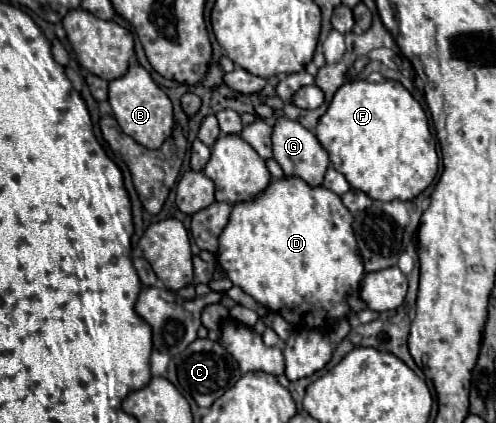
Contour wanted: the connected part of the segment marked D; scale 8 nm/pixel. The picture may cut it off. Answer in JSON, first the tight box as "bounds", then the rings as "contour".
{"bounds":[217,176,365,328],"contour":[[[283,176],[279,180],[271,180],[269,186],[253,200],[233,204],[229,222],[219,236],[217,260],[229,280],[269,312],[281,314],[287,322],[303,328],[331,328],[339,318],[349,318],[357,310],[365,308],[359,298],[359,286],[365,270],[357,256],[351,222],[353,216],[347,206],[343,206],[341,196],[325,186],[313,188],[297,176]]]}

